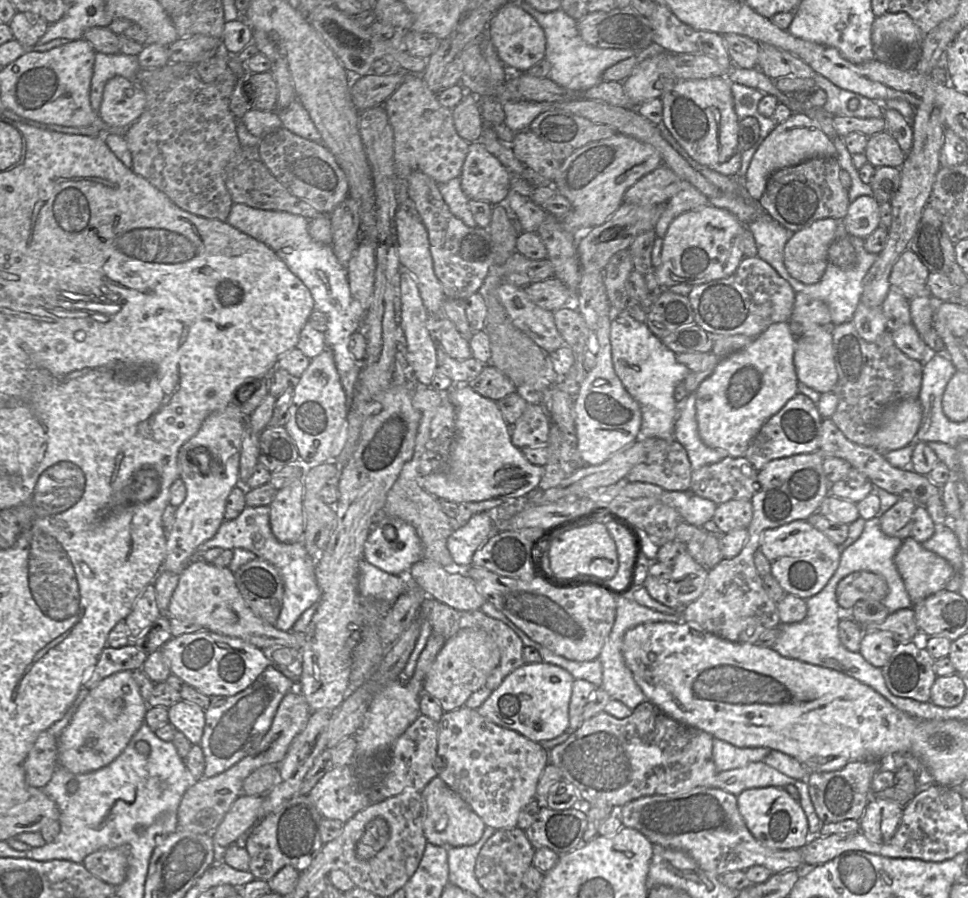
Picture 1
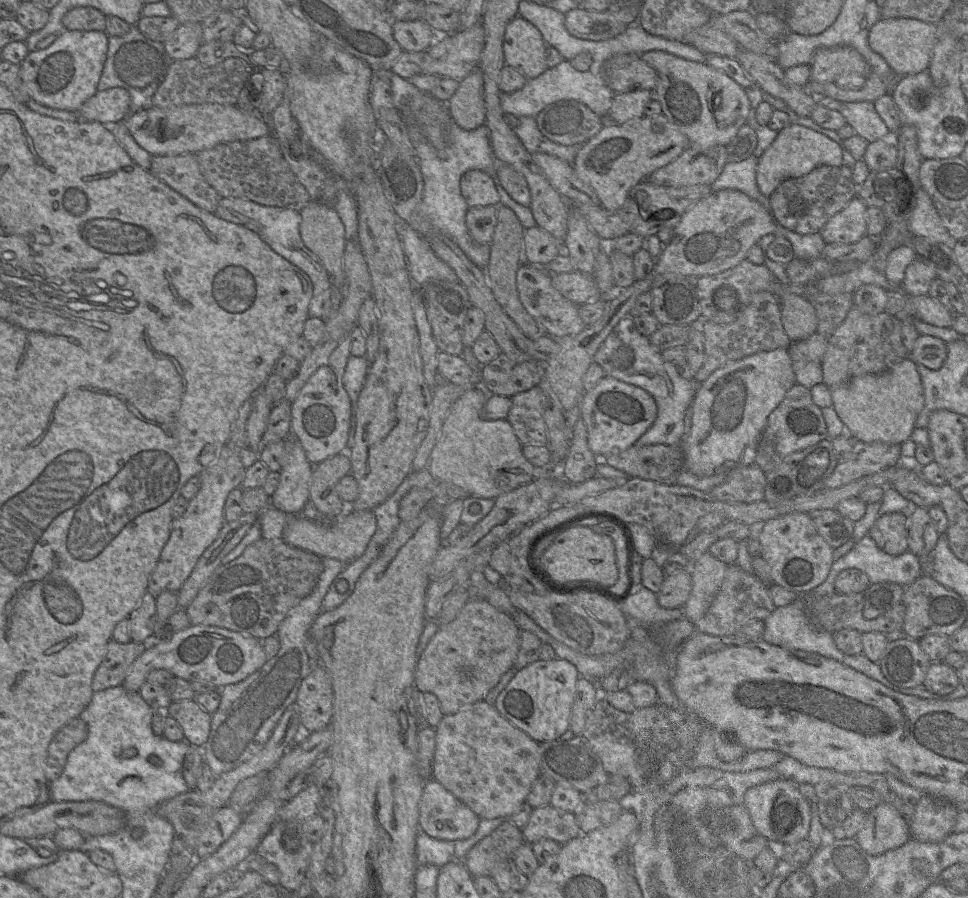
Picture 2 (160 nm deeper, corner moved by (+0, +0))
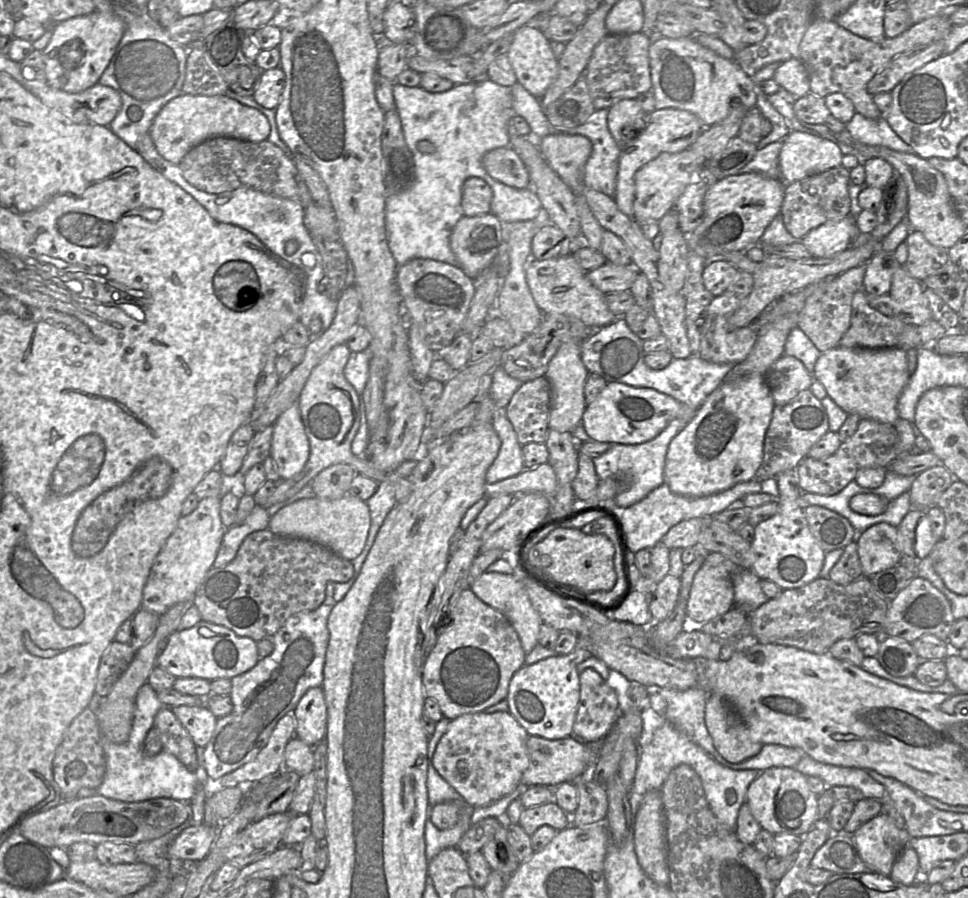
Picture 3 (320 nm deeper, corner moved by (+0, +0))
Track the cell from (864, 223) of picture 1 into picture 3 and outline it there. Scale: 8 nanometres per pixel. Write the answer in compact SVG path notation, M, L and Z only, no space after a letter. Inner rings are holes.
M850 214L810 230L798 241L805 245L813 258L829 258L849 248L859 233L856 216Z

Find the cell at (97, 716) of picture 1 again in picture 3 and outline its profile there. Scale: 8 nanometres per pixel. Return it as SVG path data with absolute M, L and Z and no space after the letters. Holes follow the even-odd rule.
M200 620L191 628L175 630L169 635L157 656L156 665L175 678L202 678L210 682L245 673L259 659L257 642L250 637L239 636L229 628Z

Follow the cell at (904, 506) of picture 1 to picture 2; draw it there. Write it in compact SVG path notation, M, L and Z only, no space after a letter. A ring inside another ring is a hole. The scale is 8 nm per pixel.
M909 512L879 515L868 533L878 548L897 556L908 550Z

